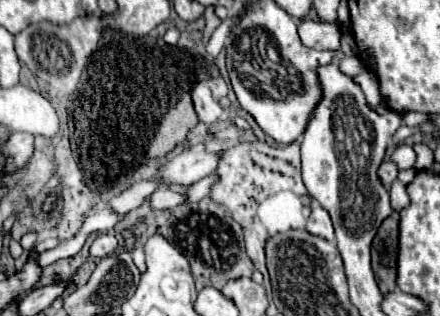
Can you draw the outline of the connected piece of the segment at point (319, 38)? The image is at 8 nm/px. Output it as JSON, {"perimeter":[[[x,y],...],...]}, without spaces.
{"perimeter":[[[303,19],[299,23],[301,41],[317,51],[341,51],[341,31],[335,23]]]}

